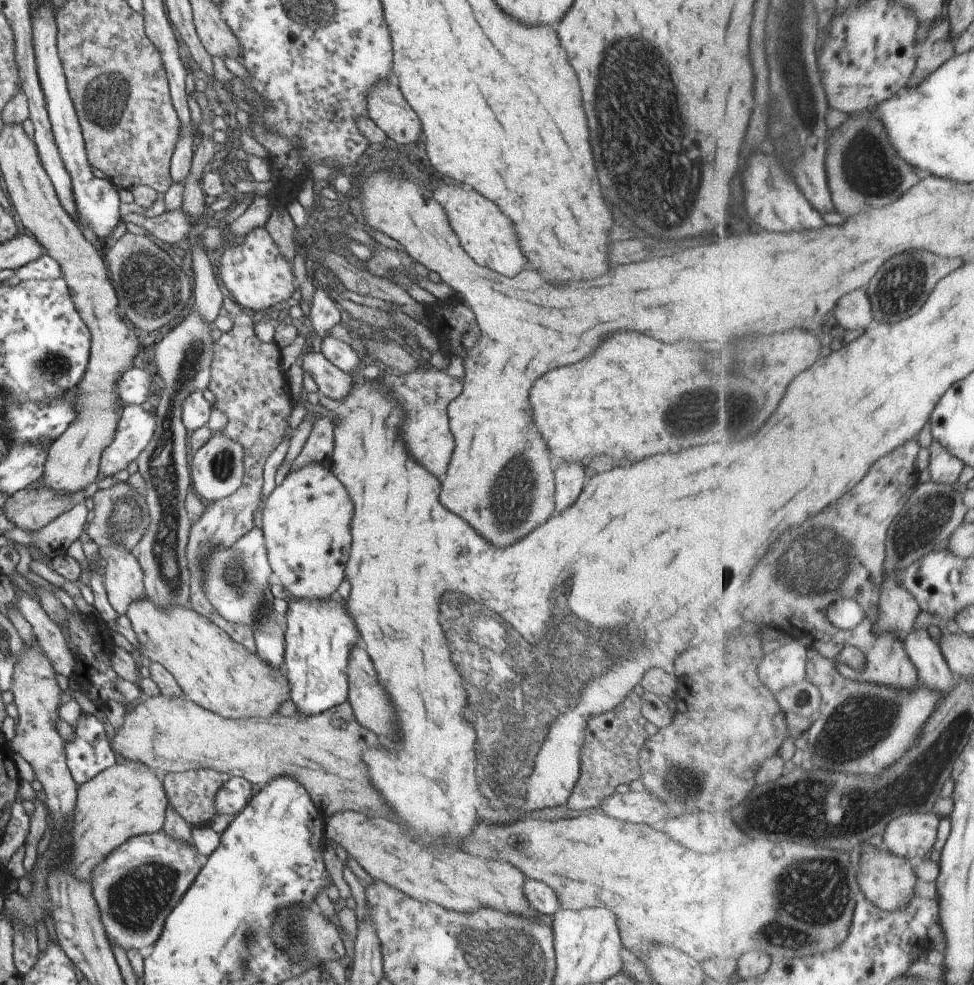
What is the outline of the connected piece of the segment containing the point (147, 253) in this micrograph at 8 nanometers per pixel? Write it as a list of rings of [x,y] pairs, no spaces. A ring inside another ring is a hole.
[[[126,231],[119,239],[101,249],[108,279],[117,295],[120,314],[143,333],[153,332],[173,320],[191,296],[192,288],[178,260],[165,248],[158,248],[145,235]]]

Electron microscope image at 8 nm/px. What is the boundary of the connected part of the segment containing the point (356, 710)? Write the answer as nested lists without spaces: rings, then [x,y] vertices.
[[[357,646],[349,652],[347,670],[348,691],[346,700],[350,704],[355,720],[363,729],[371,731],[377,736],[383,736],[387,740],[397,740],[399,736],[395,734],[395,724],[393,724],[393,708],[389,704],[389,698],[383,694],[381,686],[377,684],[377,676],[373,672],[373,666],[369,664],[369,658],[363,650]]]

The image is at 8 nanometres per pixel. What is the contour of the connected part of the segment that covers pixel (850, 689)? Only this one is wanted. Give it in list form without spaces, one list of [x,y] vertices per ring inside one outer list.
[[[808,649],[807,680],[821,691],[822,701],[818,719],[805,732],[807,746],[811,746],[811,760],[817,769],[832,773],[877,776],[889,766],[899,762],[906,753],[913,750],[922,737],[924,726],[937,710],[942,694],[930,689],[919,678],[916,691],[906,691],[901,687],[890,687],[871,681],[855,681],[843,676],[832,659],[824,657],[817,649]]]

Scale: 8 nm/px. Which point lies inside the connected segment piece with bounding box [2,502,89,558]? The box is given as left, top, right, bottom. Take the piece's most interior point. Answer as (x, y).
(55, 537)

